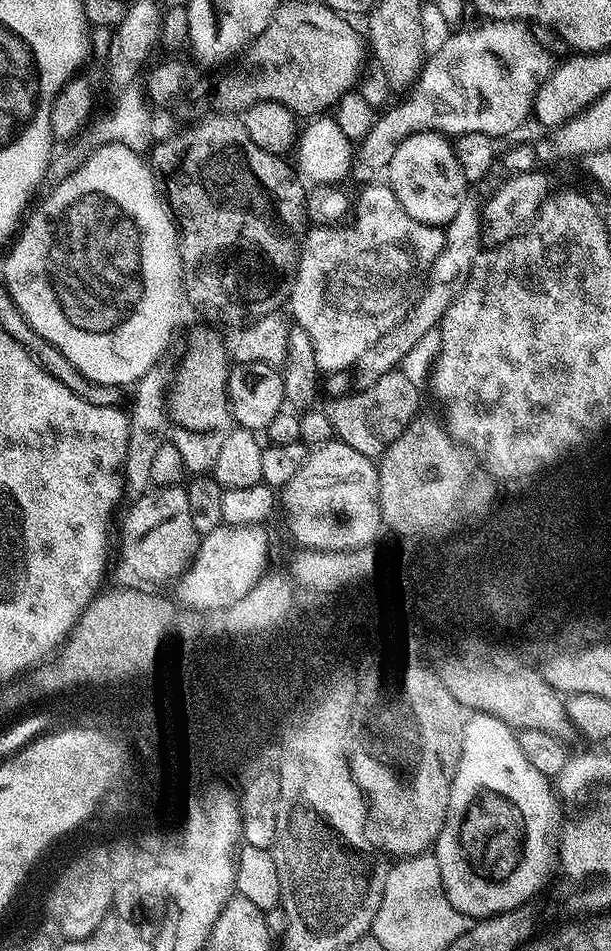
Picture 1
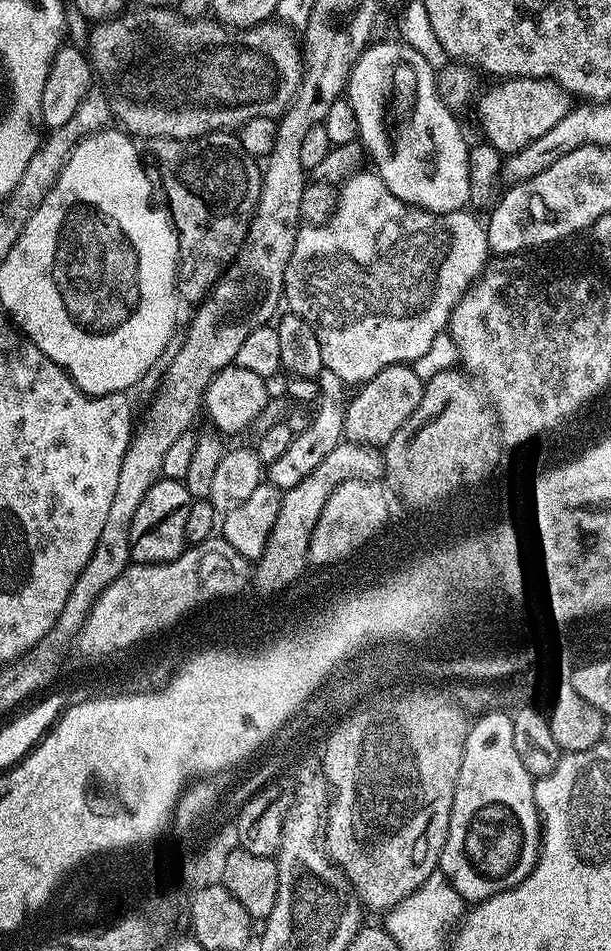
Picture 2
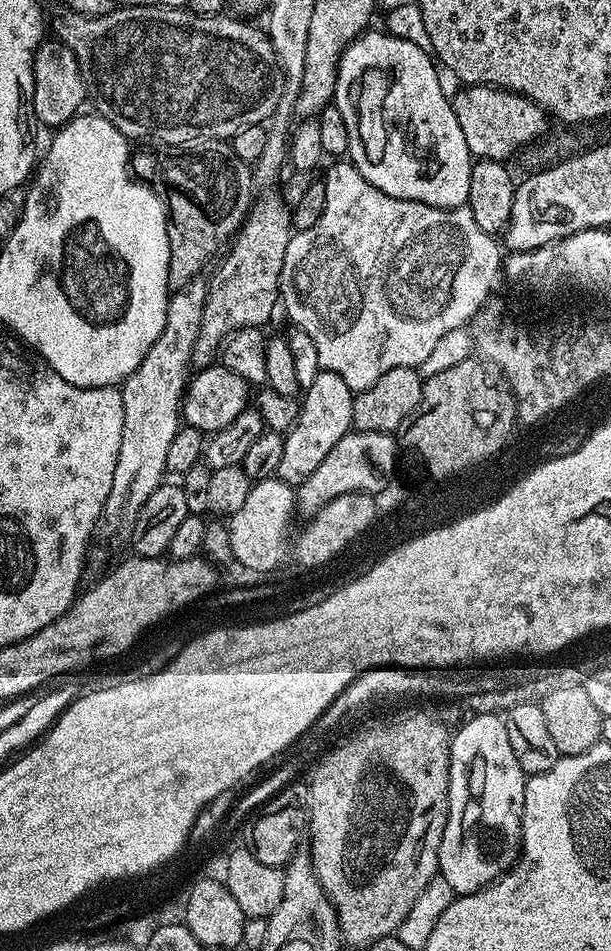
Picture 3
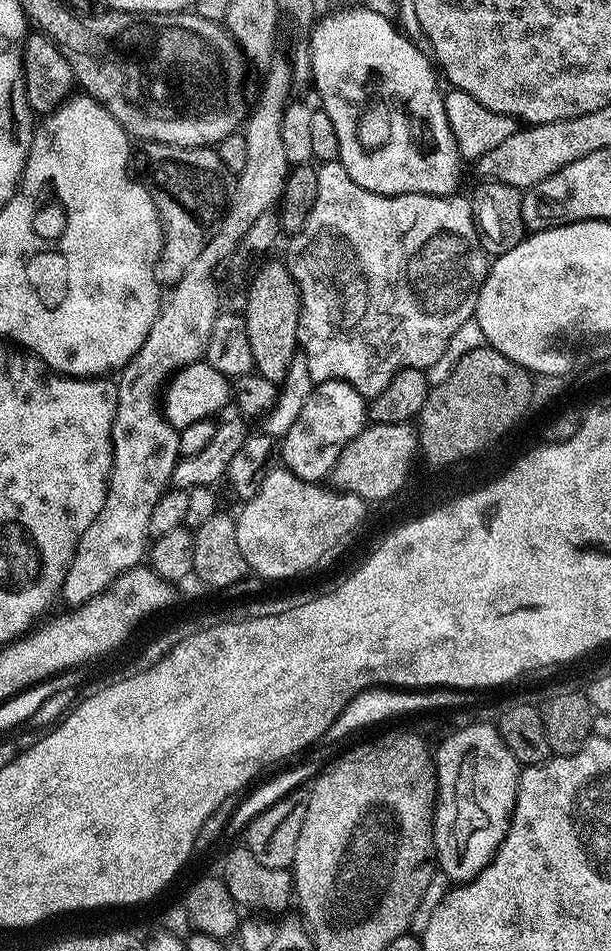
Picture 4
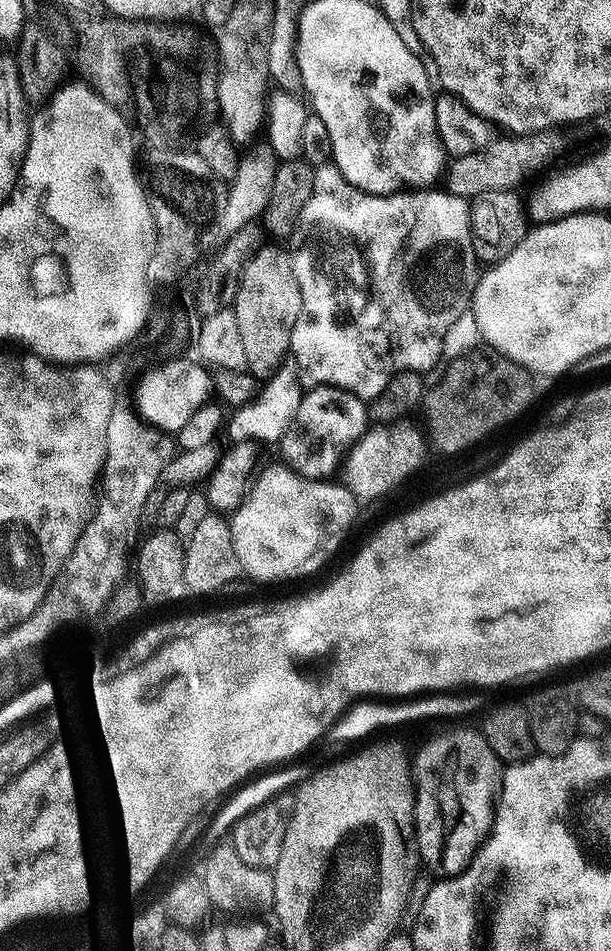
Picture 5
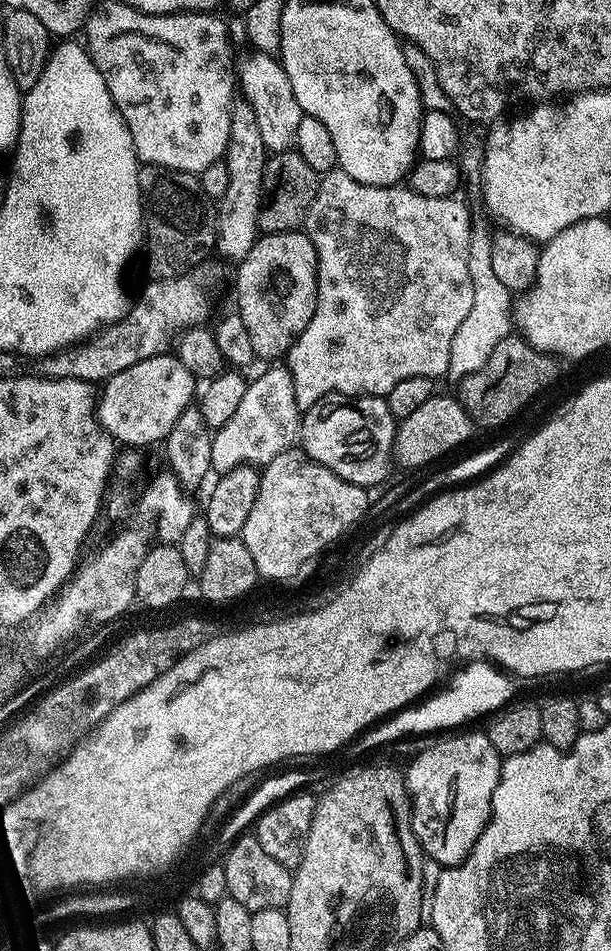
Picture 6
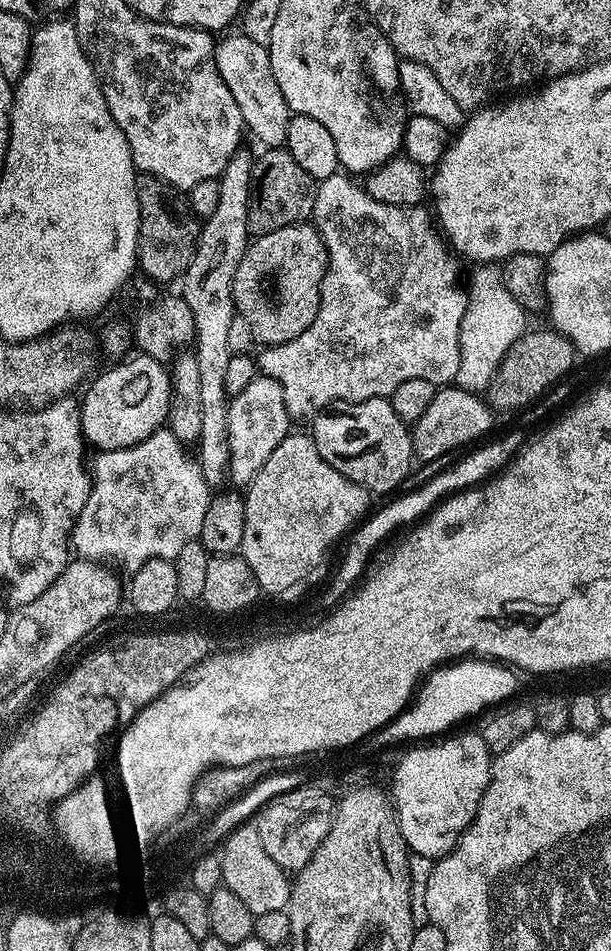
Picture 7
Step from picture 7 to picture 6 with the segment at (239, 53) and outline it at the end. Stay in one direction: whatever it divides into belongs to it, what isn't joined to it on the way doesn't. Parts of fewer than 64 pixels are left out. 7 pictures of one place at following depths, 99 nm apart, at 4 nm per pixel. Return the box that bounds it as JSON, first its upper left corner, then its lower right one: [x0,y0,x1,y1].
[238,51,301,153]

